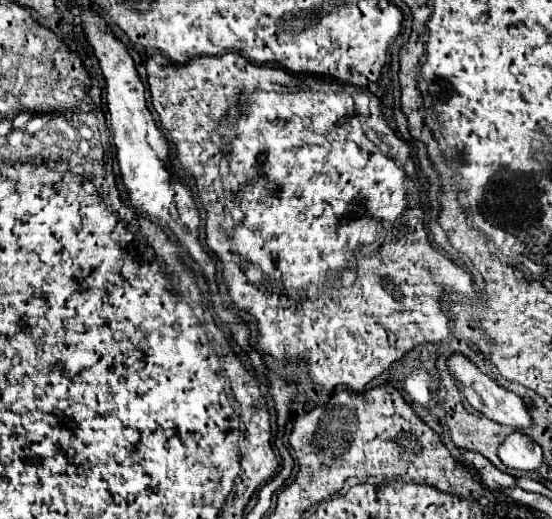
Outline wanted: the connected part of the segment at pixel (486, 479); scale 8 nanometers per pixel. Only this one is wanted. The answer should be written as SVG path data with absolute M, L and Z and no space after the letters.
M460 448L460 450L462 450L464 460L466 460L468 464L472 464L474 472L480 476L480 480L482 480L488 488L498 490L498 486L516 486L516 478L500 472L500 470L498 470L496 466L492 466L482 454L478 454L478 452L474 452L474 450L464 450L464 448Z

